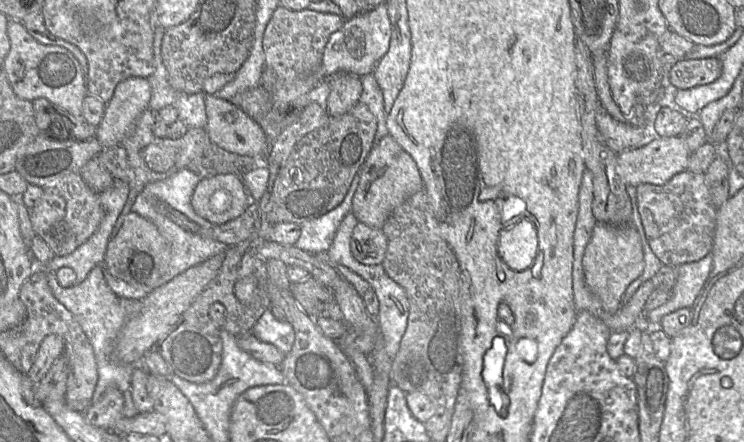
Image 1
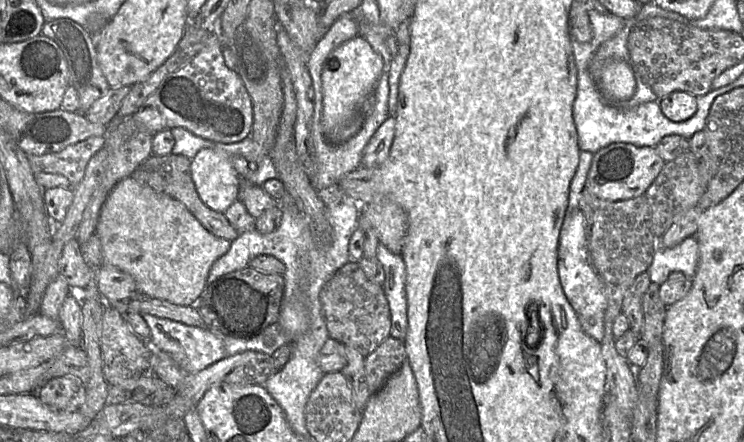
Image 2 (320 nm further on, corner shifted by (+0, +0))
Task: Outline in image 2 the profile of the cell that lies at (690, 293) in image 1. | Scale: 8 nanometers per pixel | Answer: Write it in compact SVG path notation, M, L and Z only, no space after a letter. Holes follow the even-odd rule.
M695 236L684 239L671 248L658 247L648 269L652 283L663 284L674 271L693 278L699 263L699 246Z

